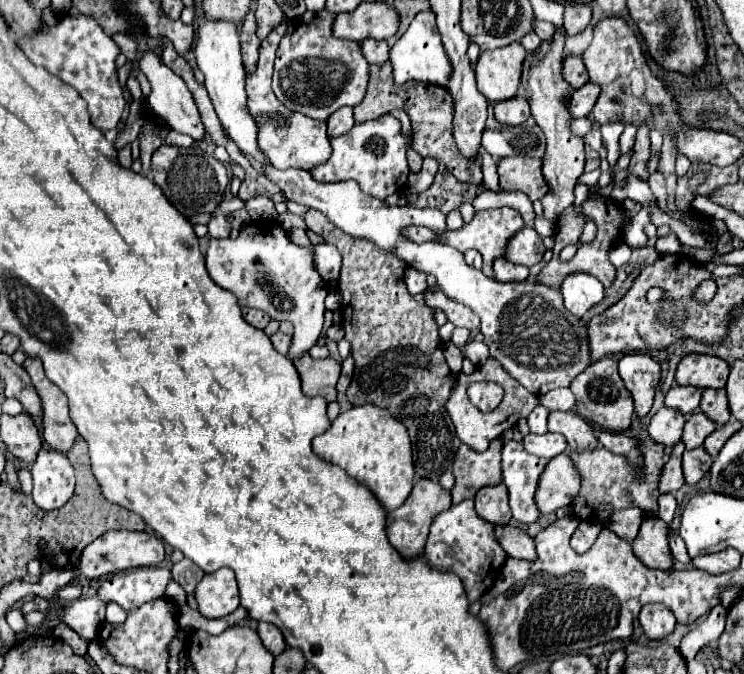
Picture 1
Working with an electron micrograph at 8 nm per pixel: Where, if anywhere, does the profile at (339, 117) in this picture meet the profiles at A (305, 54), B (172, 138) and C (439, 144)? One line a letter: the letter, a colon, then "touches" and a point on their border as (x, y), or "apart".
A: touches (338, 109)
B: apart
C: touches (353, 115)

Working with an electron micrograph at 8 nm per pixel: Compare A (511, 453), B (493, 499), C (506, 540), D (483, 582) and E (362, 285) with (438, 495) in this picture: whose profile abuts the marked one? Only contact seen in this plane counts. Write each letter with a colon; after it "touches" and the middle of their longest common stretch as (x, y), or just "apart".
A: apart
B: apart
C: apart
D: touches (431, 524)
E: touches (427, 478)

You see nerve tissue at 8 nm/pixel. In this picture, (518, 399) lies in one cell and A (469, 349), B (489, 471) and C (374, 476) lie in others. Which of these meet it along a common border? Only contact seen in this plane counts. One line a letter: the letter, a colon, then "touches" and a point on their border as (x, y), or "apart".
A: touches (483, 362)
B: touches (483, 450)
C: apart

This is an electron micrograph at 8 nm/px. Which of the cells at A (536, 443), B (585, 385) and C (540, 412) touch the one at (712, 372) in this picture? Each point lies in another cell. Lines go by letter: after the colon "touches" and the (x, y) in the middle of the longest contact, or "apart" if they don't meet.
A: apart
B: apart
C: apart

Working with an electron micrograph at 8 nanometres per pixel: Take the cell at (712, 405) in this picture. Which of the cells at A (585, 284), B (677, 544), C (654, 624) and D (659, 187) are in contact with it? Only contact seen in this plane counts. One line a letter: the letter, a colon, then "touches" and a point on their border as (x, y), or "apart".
A: apart
B: apart
C: apart
D: apart

